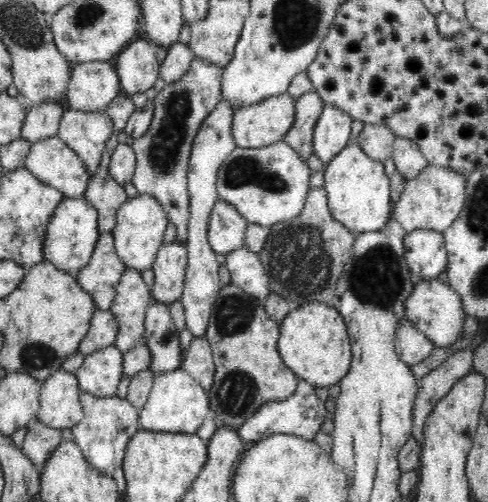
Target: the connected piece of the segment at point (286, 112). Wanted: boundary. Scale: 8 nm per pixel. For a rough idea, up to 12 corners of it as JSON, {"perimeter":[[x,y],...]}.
{"perimeter":[[284,93],[237,110],[237,147],[283,140],[295,120]]}

